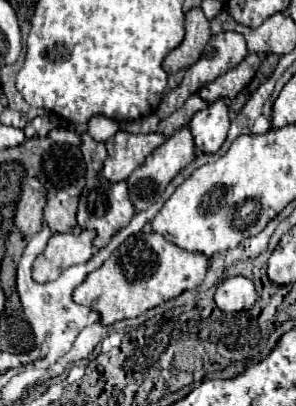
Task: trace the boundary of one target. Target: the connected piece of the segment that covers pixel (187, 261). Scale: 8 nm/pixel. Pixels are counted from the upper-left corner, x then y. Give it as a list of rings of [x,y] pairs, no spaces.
[[[142,232],[130,236],[98,270],[90,272],[86,280],[74,288],[72,300],[98,312],[100,322],[110,326],[124,318],[136,318],[146,310],[180,296],[184,290],[196,288],[206,274],[206,266],[206,256],[182,250],[156,232]]]

